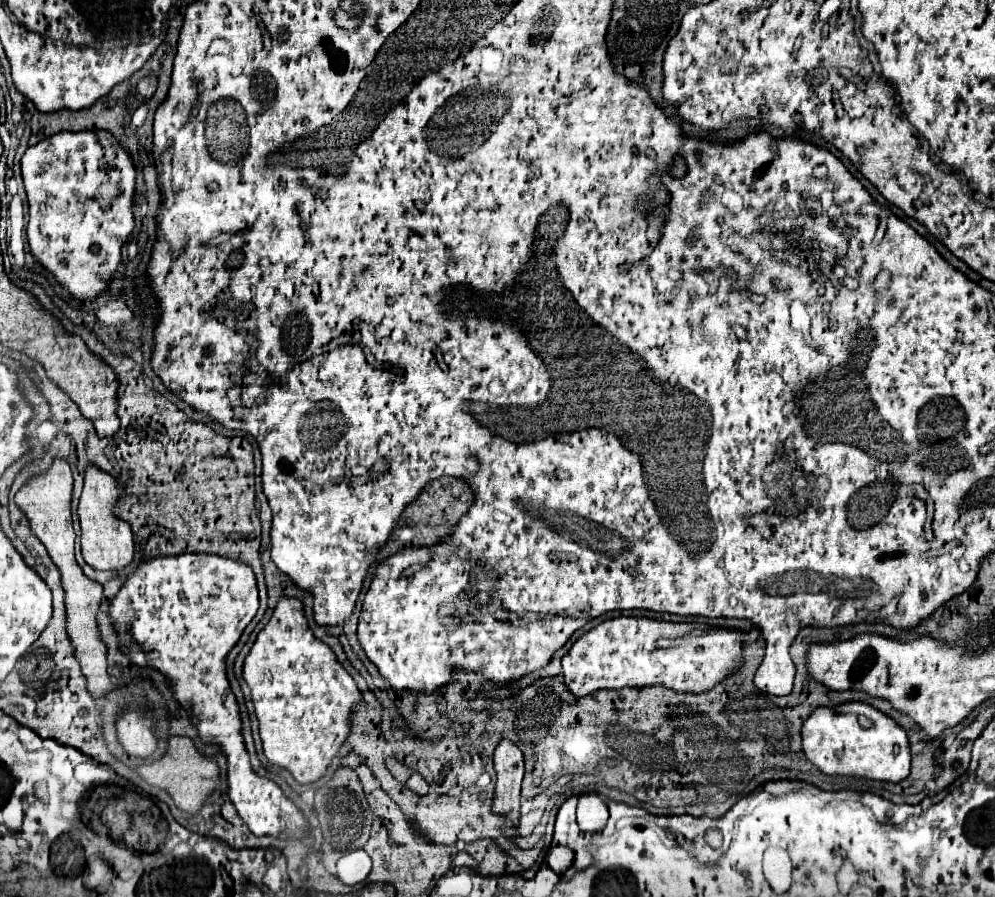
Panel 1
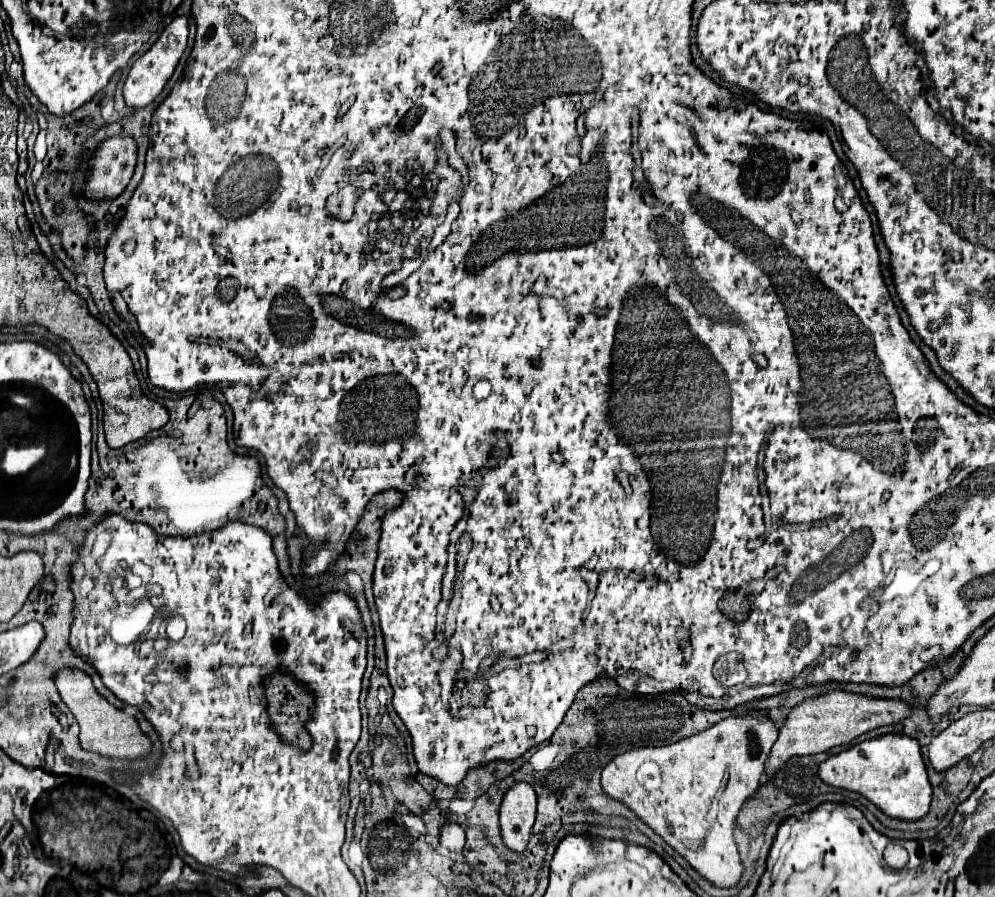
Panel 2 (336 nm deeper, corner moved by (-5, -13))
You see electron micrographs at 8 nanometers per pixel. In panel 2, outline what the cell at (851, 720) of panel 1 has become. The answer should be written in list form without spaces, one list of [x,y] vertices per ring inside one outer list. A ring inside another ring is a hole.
[[[887,733],[831,755],[819,765],[819,777],[827,785],[861,793],[895,819],[917,821],[929,811],[931,783],[927,779],[921,747],[917,739],[901,733]]]

